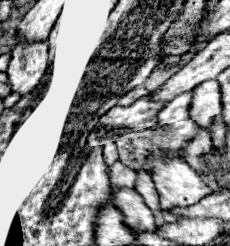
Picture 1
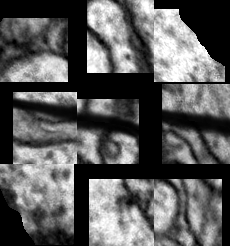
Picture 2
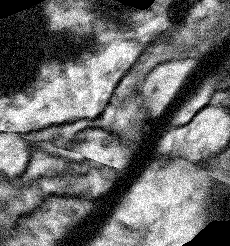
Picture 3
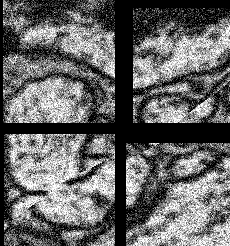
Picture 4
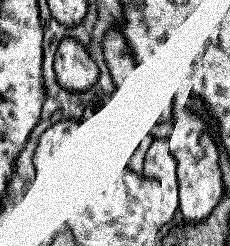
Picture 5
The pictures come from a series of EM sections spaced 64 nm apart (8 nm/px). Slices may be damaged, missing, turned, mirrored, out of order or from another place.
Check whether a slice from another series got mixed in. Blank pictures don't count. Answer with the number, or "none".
1

